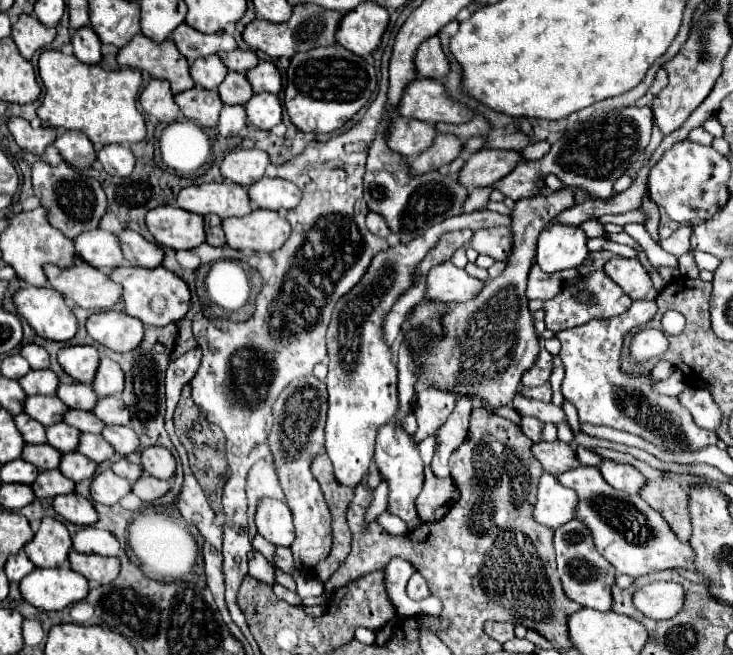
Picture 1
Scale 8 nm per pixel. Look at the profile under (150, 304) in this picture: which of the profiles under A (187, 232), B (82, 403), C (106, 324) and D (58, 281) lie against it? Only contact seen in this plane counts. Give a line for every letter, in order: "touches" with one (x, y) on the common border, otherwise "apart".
A: apart
B: apart
C: touches (135, 317)
D: touches (118, 284)

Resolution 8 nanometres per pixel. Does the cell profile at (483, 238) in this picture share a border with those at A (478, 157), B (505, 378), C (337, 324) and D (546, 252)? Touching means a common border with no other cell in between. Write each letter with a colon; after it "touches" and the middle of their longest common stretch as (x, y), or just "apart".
A: apart
B: touches (511, 244)
C: touches (491, 227)
D: apart

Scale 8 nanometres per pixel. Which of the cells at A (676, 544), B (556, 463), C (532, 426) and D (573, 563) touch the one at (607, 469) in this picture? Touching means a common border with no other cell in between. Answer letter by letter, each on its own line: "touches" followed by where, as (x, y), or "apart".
A: touches (613, 486)
B: apart
C: apart
D: apart

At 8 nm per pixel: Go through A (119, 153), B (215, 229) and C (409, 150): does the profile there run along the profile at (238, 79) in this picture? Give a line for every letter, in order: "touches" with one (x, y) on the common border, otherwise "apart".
A: apart
B: apart
C: apart

